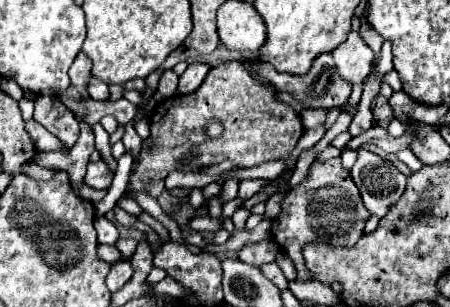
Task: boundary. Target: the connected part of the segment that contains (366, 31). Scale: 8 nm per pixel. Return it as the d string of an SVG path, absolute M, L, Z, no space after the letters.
M365 18L361 20L361 30L359 30L359 32L361 32L361 36L367 40L367 44L369 44L369 46L373 48L373 52L375 52L373 62L371 62L371 64L373 64L373 70L375 70L375 64L377 64L377 58L379 58L379 52L381 52L381 42L383 42L383 38L367 24Z

